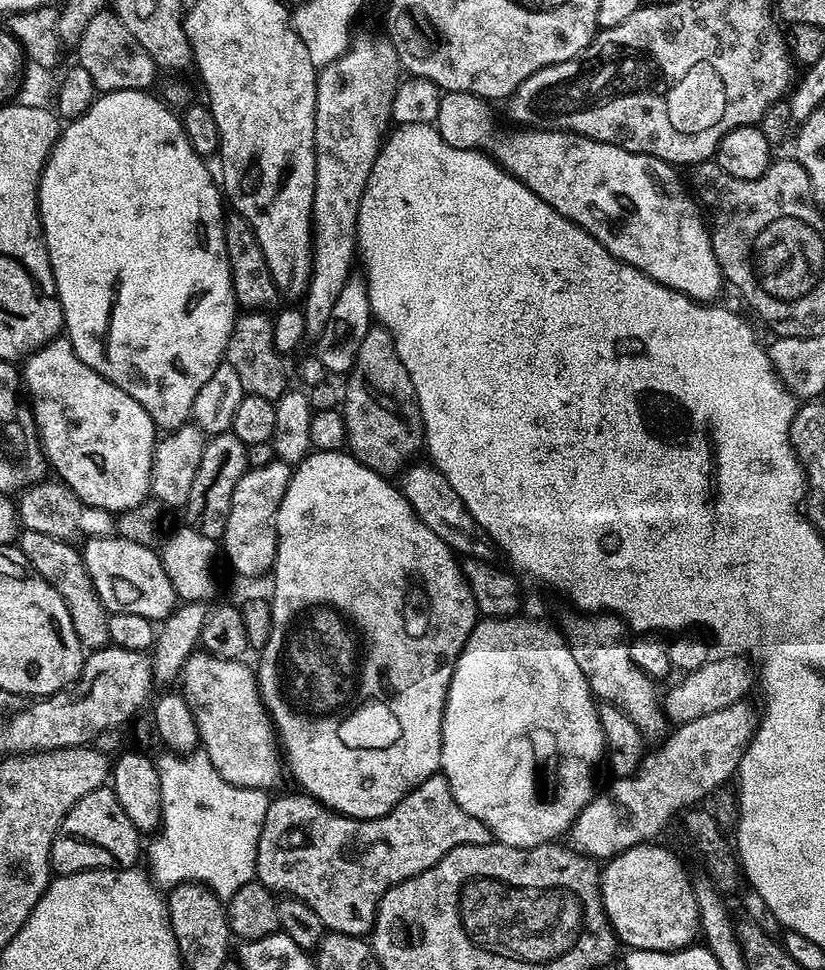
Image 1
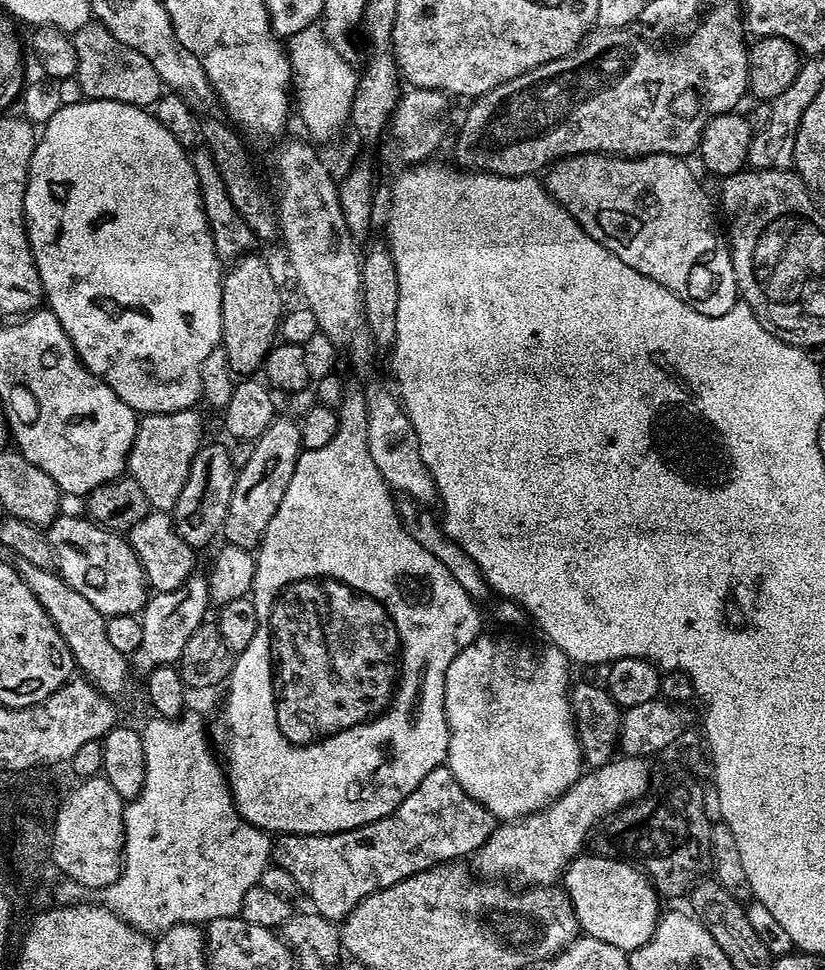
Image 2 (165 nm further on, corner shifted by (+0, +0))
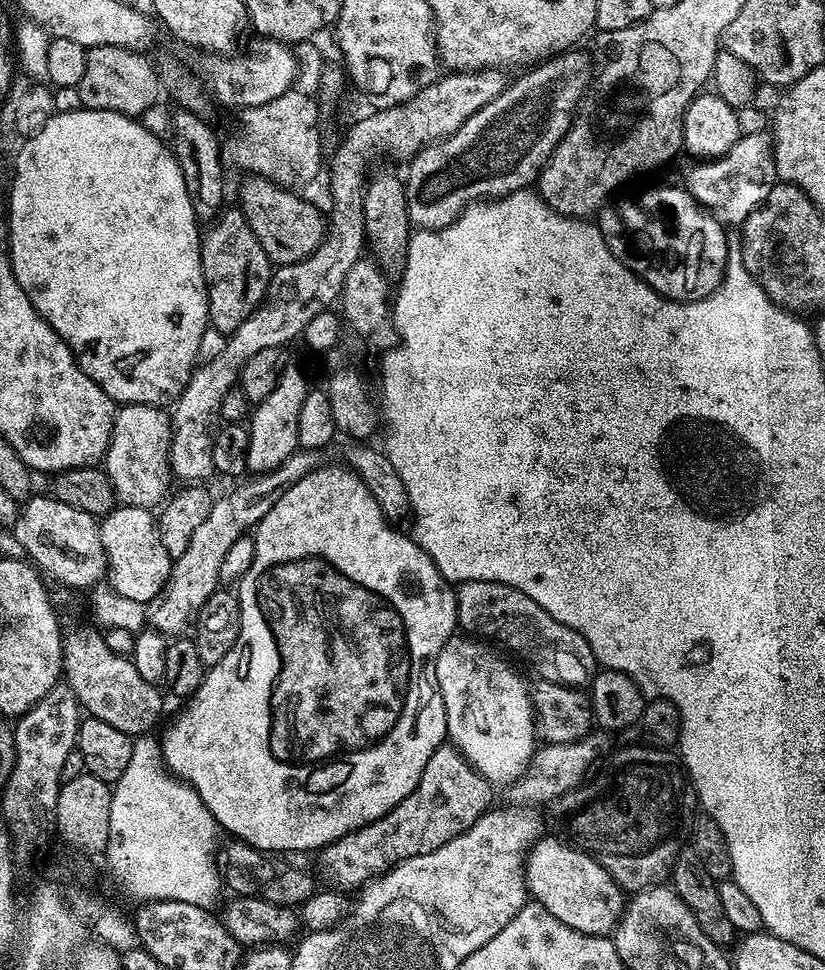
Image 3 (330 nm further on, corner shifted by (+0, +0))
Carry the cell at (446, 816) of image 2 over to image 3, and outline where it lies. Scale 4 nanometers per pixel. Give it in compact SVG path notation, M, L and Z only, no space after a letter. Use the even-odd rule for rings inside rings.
M445 742L430 754L430 762L426 762L418 786L401 804L394 806L394 810L387 812L381 820L328 845L328 864L342 883L363 886L401 860L430 854L438 850L438 846L446 846L450 838L458 838L458 834L470 830L470 826L493 807L492 791L493 785L472 767L464 753L455 744Z

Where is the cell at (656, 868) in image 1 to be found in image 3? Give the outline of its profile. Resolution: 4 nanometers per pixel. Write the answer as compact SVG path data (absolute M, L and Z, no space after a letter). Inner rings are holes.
M548 834L545 840L540 838L533 843L526 856L524 874L531 899L546 906L546 910L550 910L550 914L554 914L558 922L566 922L566 926L591 936L608 936L619 924L626 907L625 893L612 881L610 874L602 866L598 866L598 862L594 862L594 858L590 858L585 852L579 852L555 835Z

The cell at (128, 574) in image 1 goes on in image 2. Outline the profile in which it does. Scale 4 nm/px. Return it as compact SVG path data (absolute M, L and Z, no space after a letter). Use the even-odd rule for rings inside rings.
M61 514L51 528L47 529L47 538L52 543L52 554L55 567L67 584L74 586L82 598L90 601L90 606L98 610L104 617L136 616L143 613L144 605L150 599L150 585L142 566L138 562L136 552L131 543L121 533L110 532L107 528L100 528L87 518L79 520L76 516Z

